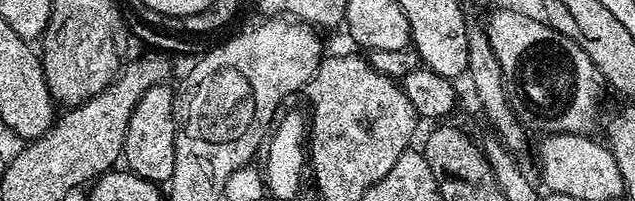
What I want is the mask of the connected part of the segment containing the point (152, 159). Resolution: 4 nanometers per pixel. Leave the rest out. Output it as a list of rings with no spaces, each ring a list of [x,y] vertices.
[[[169,84],[152,86],[143,92],[131,124],[127,124],[125,137],[124,165],[133,174],[158,184],[168,183],[175,172],[175,140],[177,139],[177,120],[173,116],[174,87]]]

